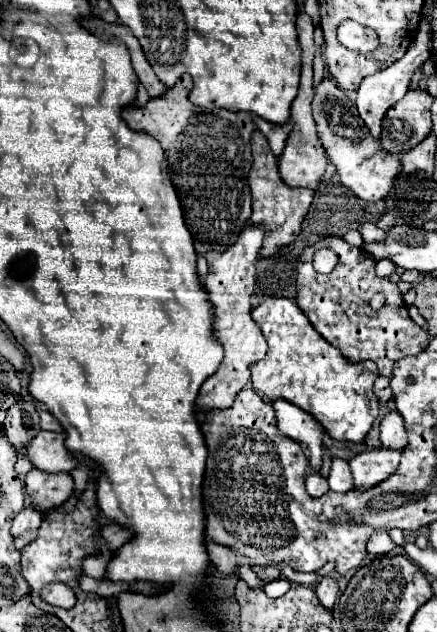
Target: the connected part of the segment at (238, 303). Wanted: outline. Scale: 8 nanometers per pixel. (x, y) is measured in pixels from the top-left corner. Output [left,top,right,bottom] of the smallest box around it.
[199,222,267,410]

